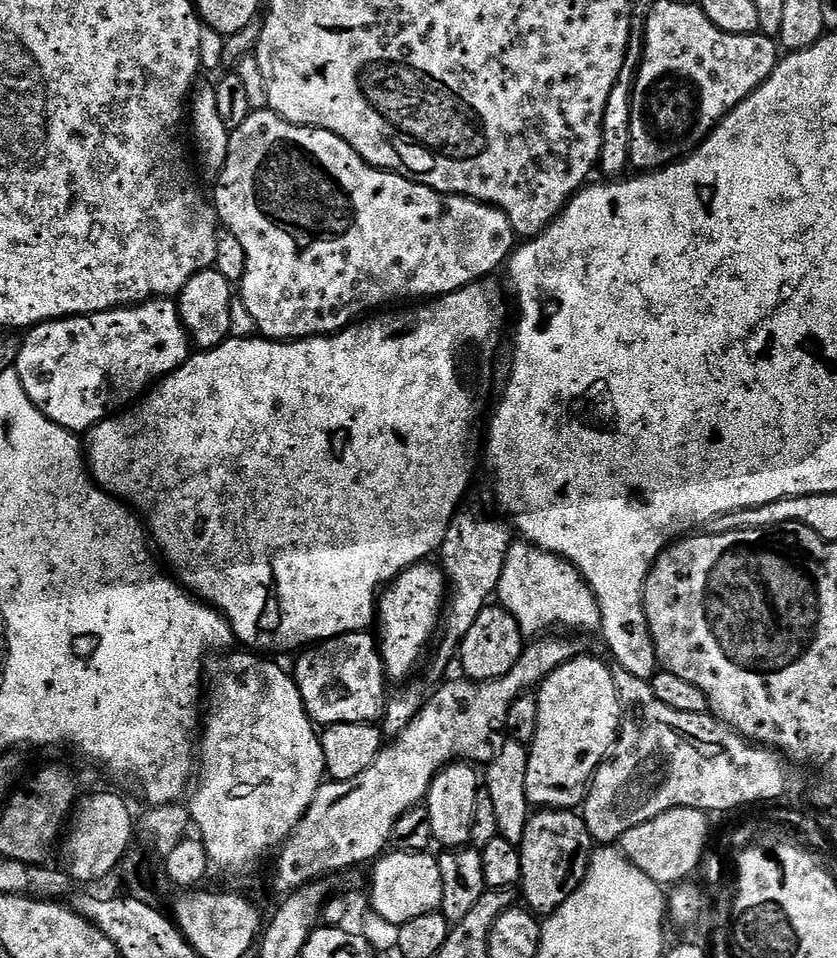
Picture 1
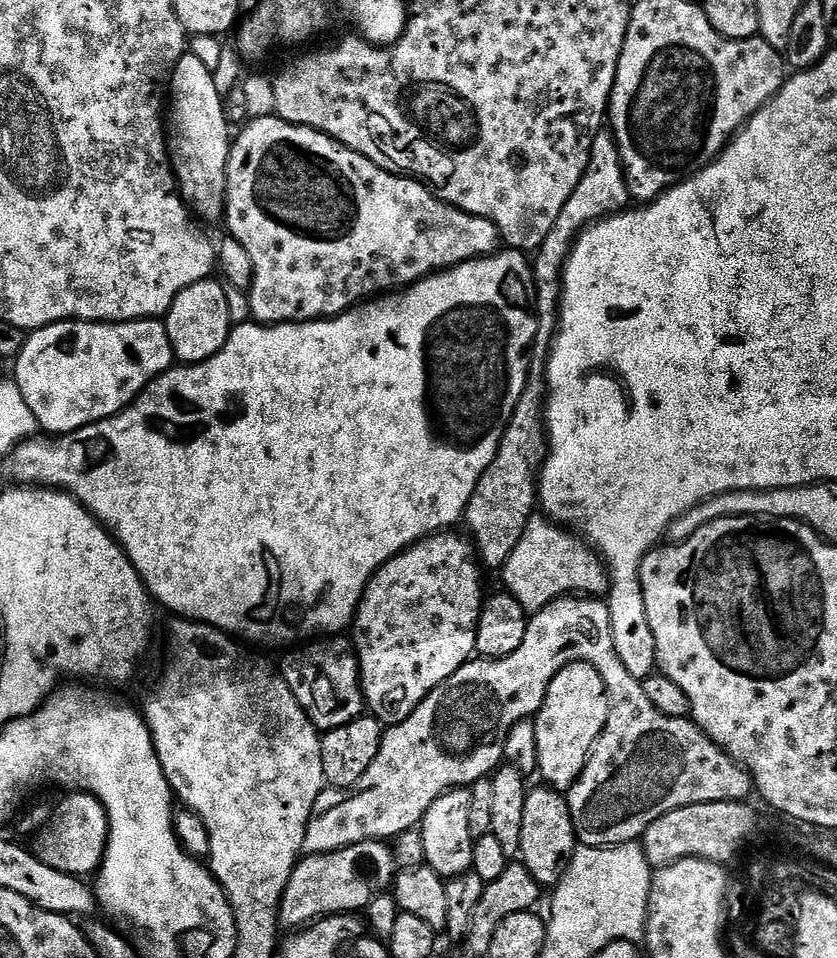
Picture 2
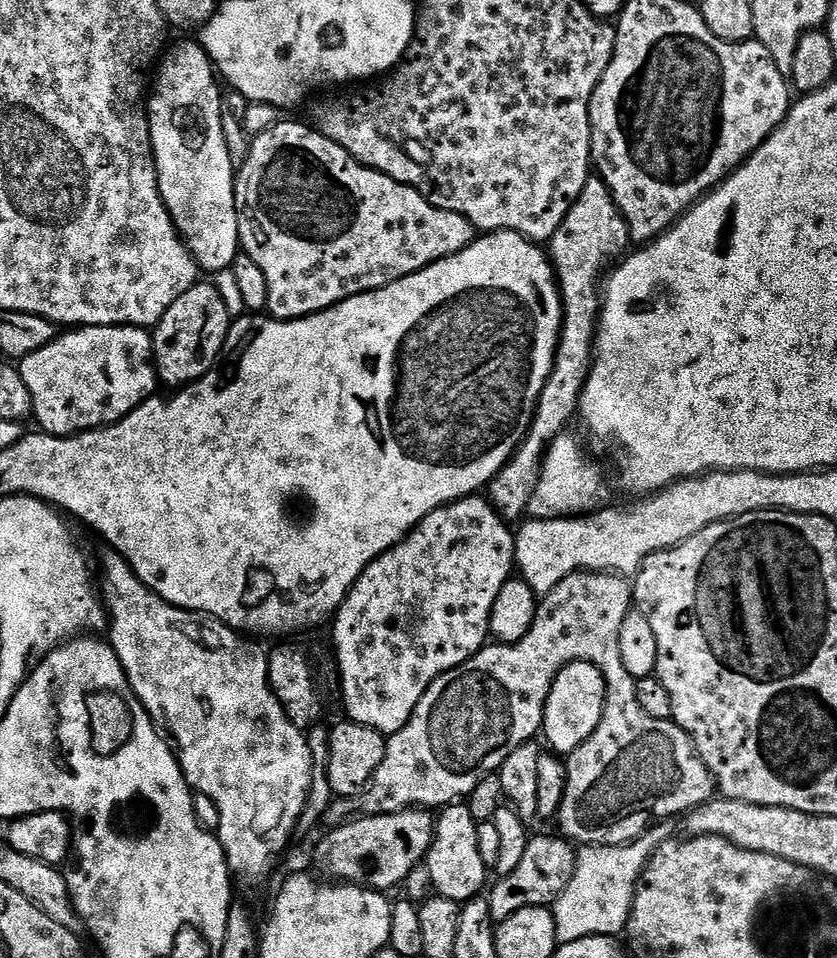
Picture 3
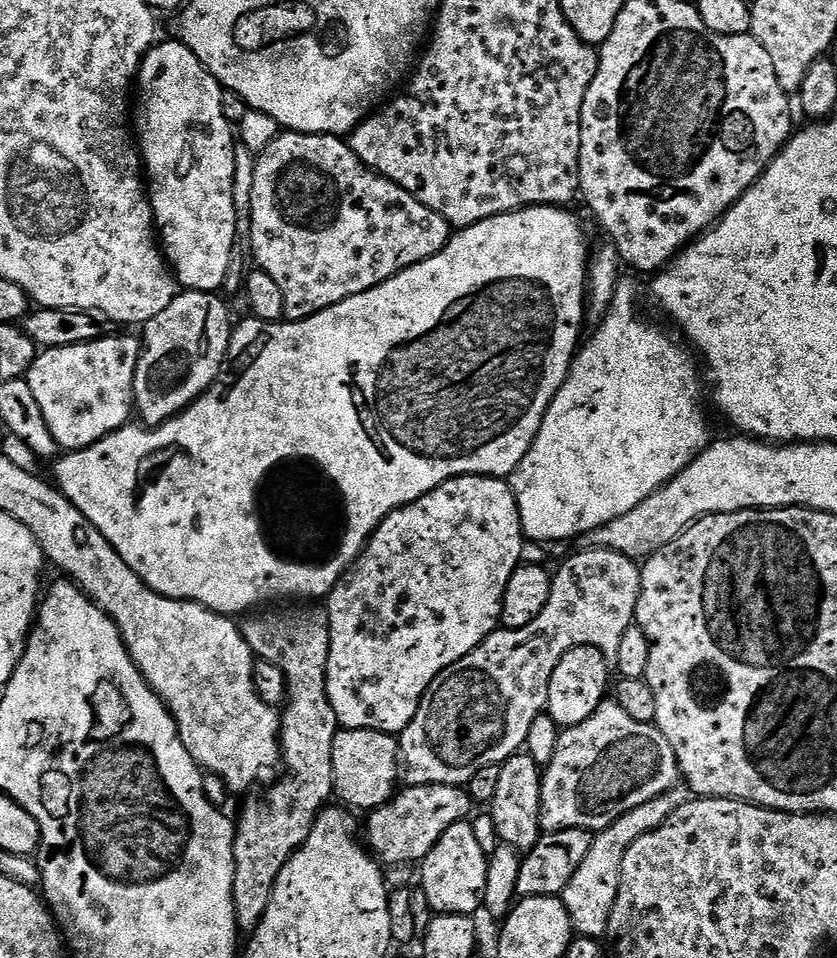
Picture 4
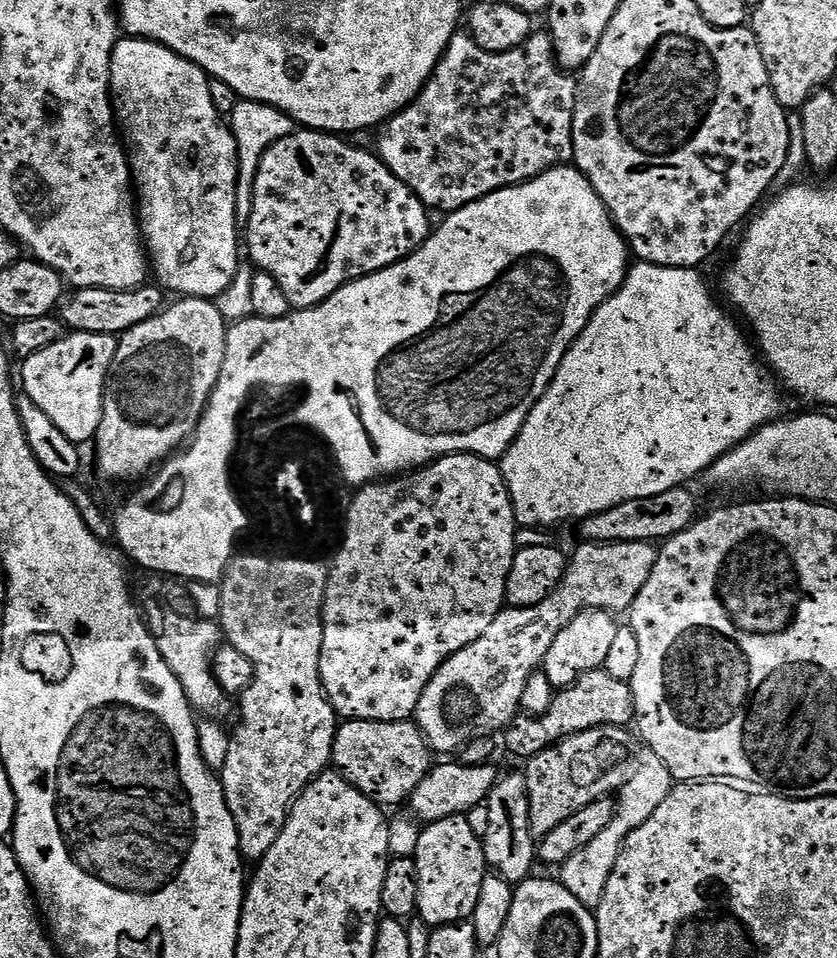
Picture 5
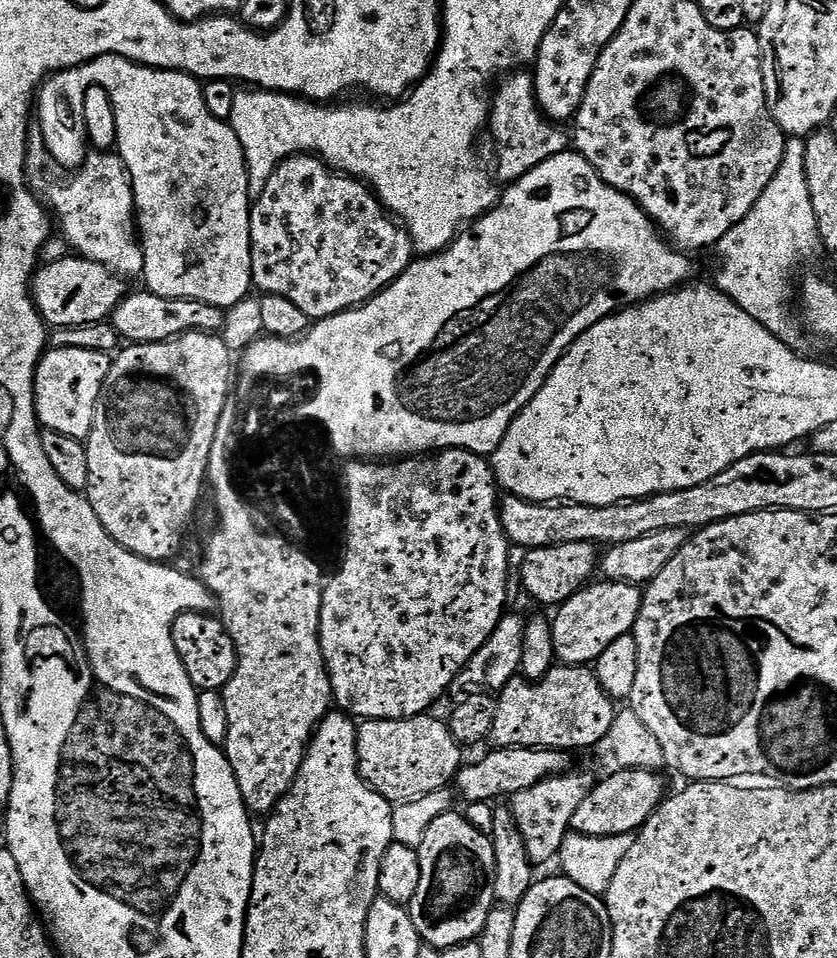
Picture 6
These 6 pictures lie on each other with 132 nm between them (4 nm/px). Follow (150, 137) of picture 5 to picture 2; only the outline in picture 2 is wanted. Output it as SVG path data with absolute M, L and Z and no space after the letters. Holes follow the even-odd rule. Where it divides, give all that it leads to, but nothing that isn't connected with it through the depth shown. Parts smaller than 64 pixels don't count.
M186 54L172 72L170 85L170 155L177 185L191 211L208 220L225 215L228 155L232 152L225 97L220 96L214 86L212 75L213 69L202 57Z

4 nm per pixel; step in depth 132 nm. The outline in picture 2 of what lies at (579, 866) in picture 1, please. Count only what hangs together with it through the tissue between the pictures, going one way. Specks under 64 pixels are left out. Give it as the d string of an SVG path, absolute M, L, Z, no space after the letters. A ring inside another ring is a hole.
M539 787L529 791L526 807L522 810L522 842L518 856L540 885L555 886L566 874L576 853L576 823L572 820L568 798L563 791Z

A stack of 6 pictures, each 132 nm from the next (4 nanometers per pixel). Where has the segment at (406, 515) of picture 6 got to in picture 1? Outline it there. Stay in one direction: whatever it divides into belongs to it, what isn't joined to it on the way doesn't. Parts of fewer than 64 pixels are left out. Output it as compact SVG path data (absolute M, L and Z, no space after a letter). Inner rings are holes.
M432 562L412 564L391 581L383 589L384 596L382 592L379 597L378 624L380 620L381 628L380 632L378 631L378 647L384 663L384 674L389 681L409 679L407 676L415 670L416 663L423 658L424 651L428 648L428 643L430 648L441 627L450 585L443 567L433 564Z

